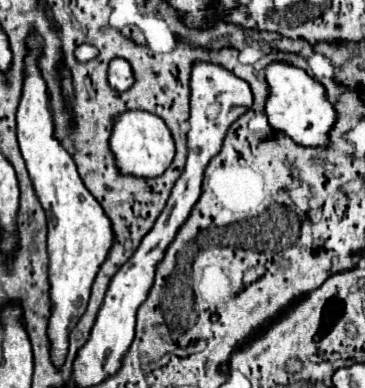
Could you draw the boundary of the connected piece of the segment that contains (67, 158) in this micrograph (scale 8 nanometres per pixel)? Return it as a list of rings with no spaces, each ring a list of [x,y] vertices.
[[[34,34],[28,38],[28,48],[30,54],[26,56],[24,92],[18,108],[18,144],[28,174],[32,178],[36,196],[42,208],[46,210],[46,218],[48,218],[48,254],[50,254],[48,278],[50,278],[50,306],[52,306],[52,314],[48,320],[48,338],[50,338],[52,364],[56,368],[62,368],[68,354],[68,336],[86,310],[90,298],[90,286],[100,270],[100,264],[106,260],[108,250],[112,248],[114,232],[108,216],[82,184],[72,156],[54,138],[54,124],[48,108],[46,84],[36,66],[40,44],[34,38]]]

